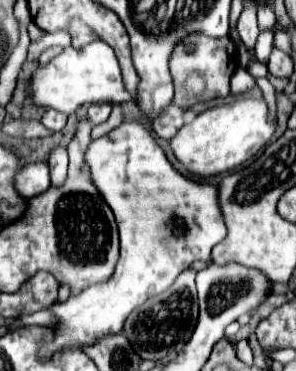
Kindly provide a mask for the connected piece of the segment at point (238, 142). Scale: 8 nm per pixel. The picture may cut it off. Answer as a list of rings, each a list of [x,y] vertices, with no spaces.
[[[236,100],[232,104],[214,106],[198,114],[190,124],[182,126],[170,140],[174,156],[198,176],[218,176],[234,170],[252,158],[274,134],[274,124],[268,122],[268,106],[264,100]]]

